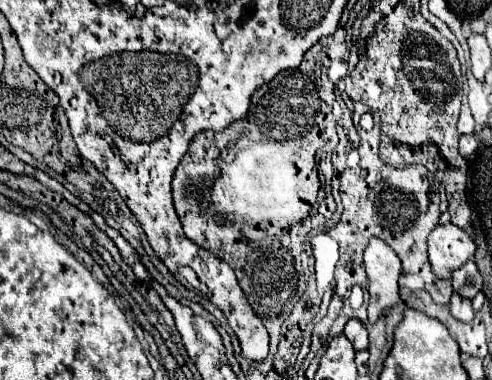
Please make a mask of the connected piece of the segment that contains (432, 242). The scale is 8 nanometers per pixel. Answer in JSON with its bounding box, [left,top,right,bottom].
[428,223,476,279]

